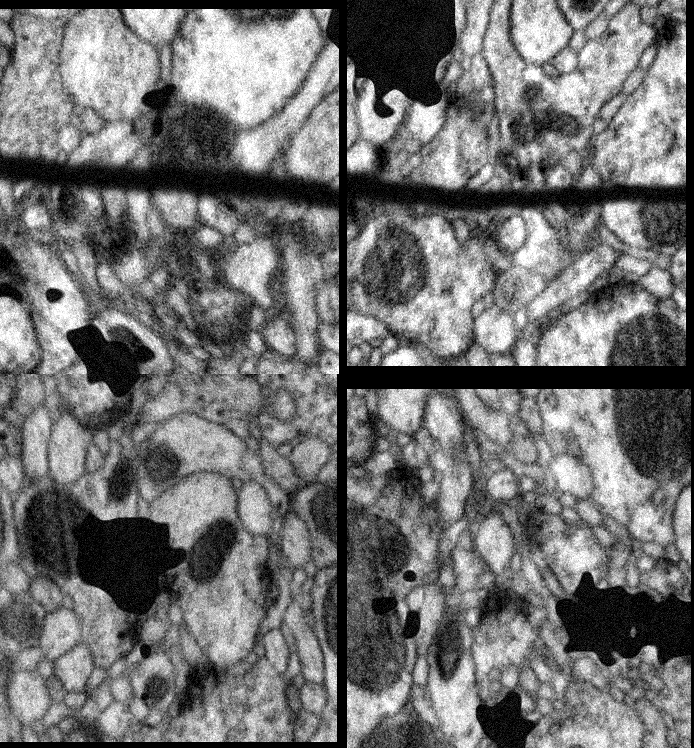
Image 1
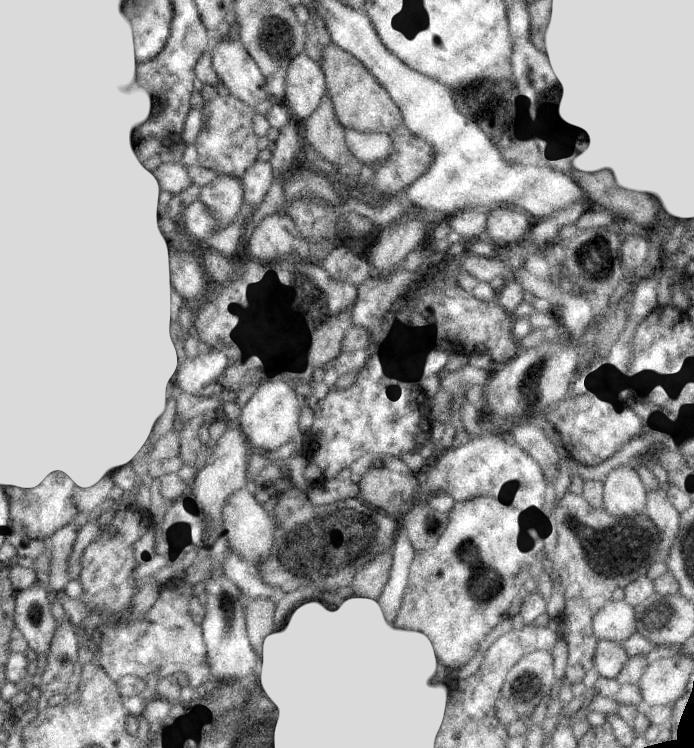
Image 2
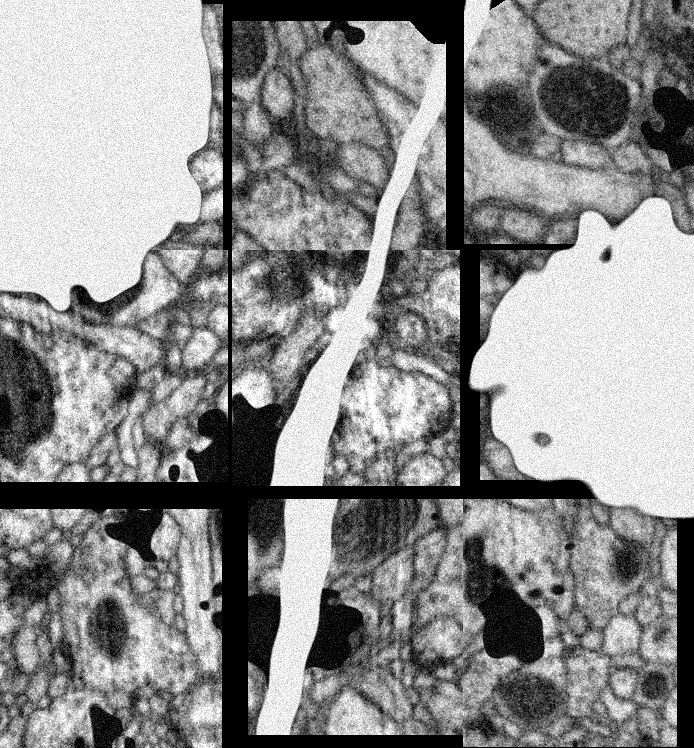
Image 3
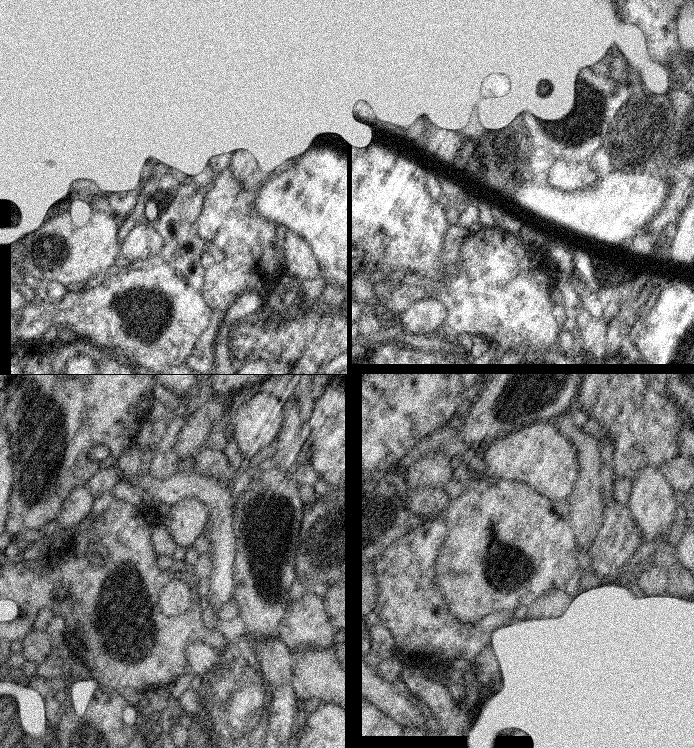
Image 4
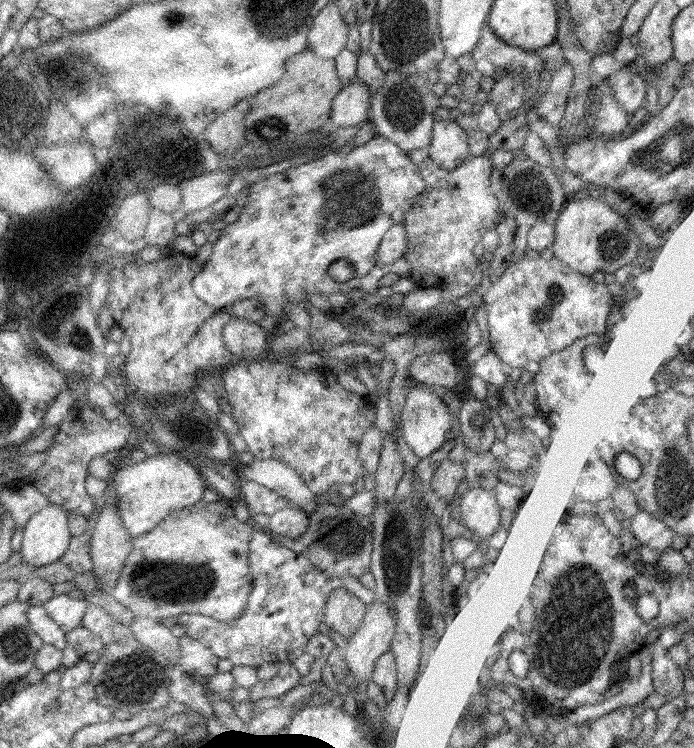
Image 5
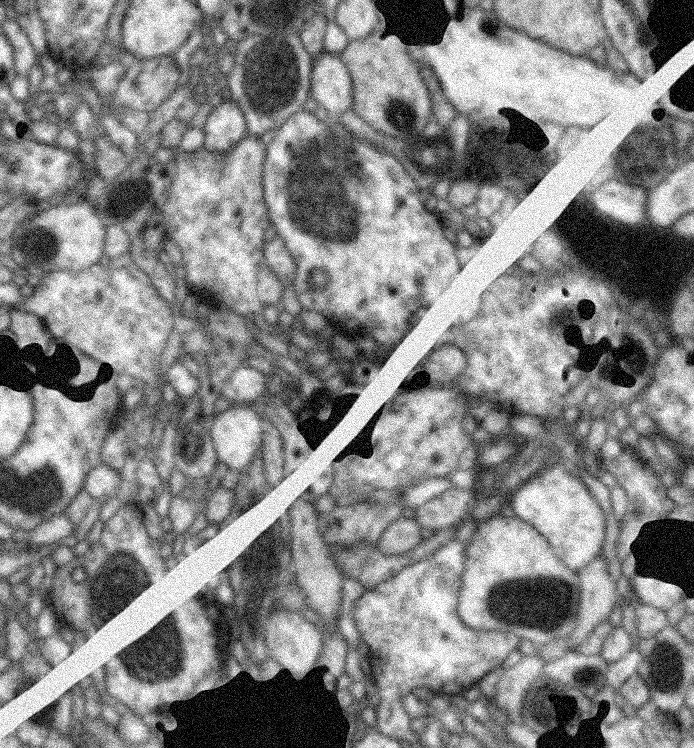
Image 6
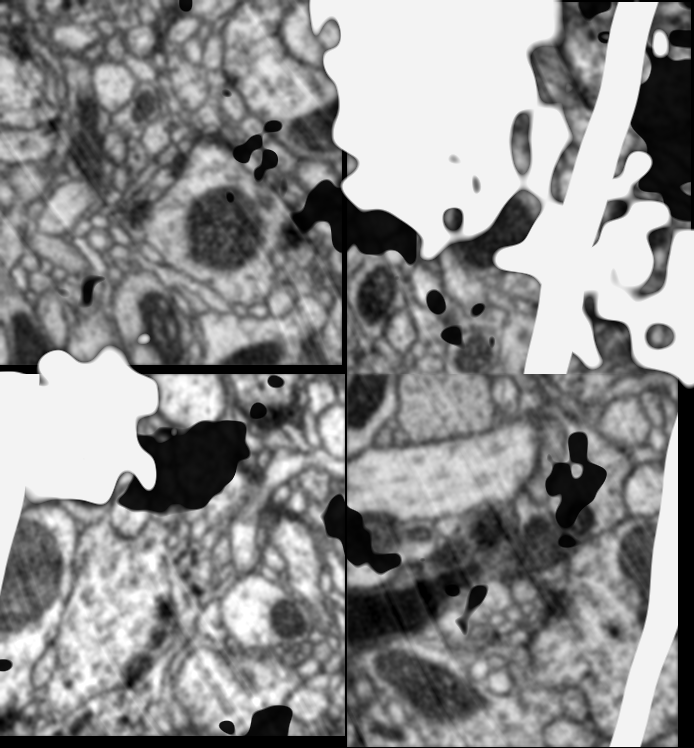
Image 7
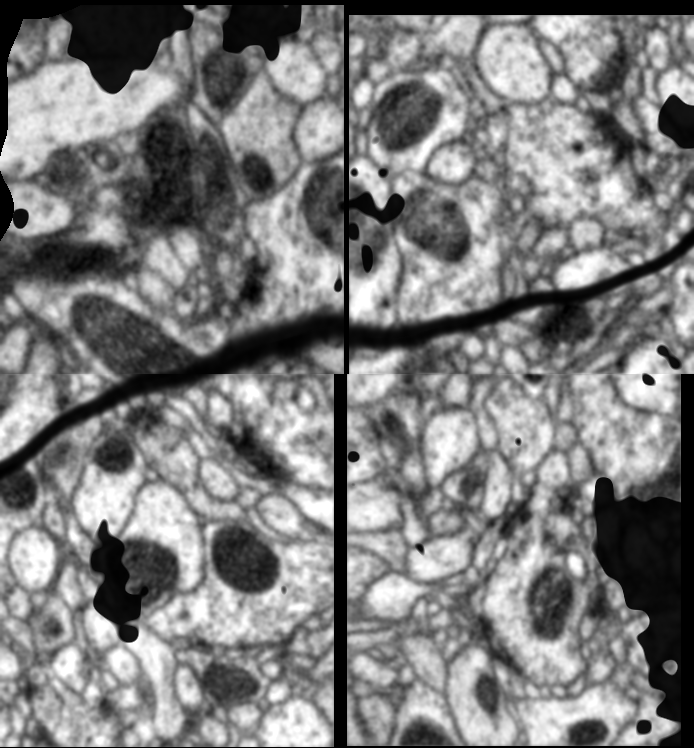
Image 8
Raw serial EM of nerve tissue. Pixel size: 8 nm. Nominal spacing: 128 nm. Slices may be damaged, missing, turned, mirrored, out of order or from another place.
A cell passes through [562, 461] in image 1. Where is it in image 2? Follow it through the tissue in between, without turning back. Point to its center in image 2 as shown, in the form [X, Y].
[89, 495]

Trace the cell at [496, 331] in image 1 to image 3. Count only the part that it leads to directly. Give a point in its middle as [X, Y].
[195, 355]

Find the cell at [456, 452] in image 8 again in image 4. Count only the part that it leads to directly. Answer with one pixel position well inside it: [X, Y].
[256, 424]

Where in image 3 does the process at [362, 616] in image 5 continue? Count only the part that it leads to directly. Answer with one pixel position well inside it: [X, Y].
[390, 579]

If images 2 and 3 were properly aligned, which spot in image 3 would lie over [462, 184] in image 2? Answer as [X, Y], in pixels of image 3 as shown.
[469, 179]

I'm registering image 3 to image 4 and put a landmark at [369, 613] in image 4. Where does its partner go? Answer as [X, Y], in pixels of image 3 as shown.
[381, 617]

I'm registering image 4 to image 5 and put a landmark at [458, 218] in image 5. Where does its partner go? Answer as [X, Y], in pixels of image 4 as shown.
[241, 232]

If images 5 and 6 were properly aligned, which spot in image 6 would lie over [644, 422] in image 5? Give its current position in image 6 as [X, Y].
[60, 406]

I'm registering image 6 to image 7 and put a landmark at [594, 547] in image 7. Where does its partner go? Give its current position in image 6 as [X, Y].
[396, 153]

